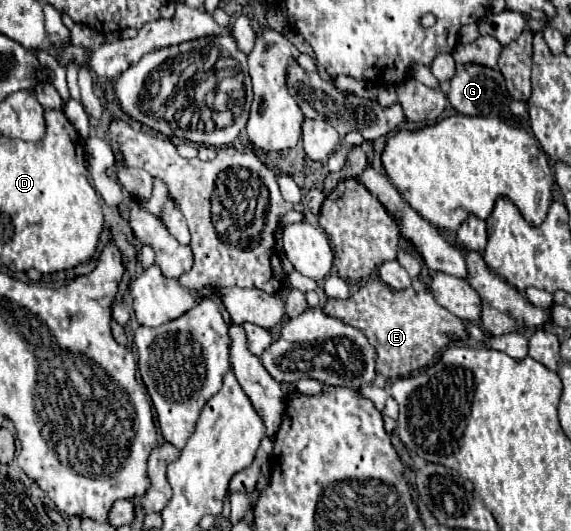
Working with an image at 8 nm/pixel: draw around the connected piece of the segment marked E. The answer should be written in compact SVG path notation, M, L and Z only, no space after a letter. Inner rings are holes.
M369 279L347 301L329 299L323 311L327 311L327 315L335 315L337 319L343 319L345 323L351 323L353 327L359 327L371 339L373 347L379 353L377 373L387 379L407 377L411 371L427 367L429 361L451 339L467 337L465 323L459 317L451 315L447 309L439 307L439 303L435 303L433 295L419 279L412 280L411 287L400 291L387 287L381 281ZM391 295L395 303L391 301Z

